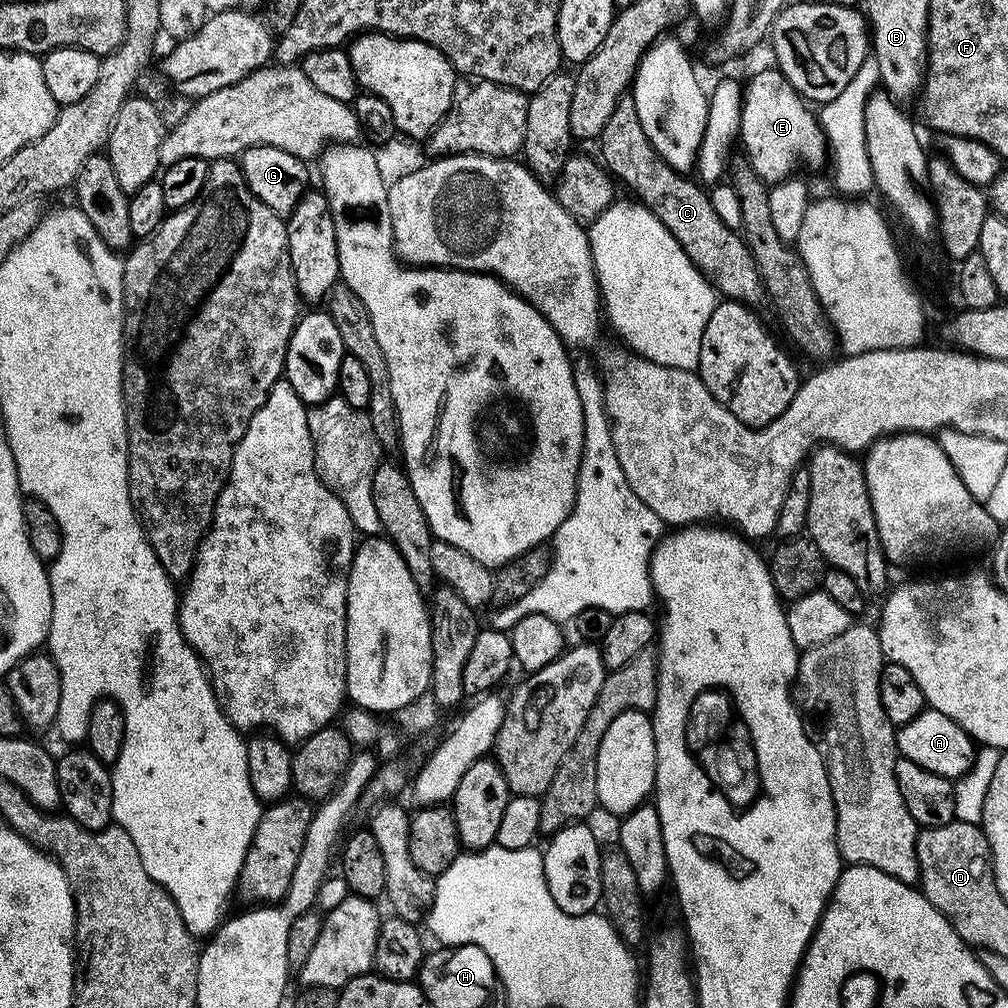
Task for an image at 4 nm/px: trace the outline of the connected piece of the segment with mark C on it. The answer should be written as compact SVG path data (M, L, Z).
M631 94L621 96L618 106L614 106L614 114L610 114L602 130L598 147L600 147L599 159L603 167L617 181L620 179L630 191L634 192L639 203L650 209L658 218L658 222L662 222L662 226L666 226L666 230L674 234L674 238L682 246L692 265L708 279L709 284L721 297L737 300L740 304L749 306L756 306L760 299L762 301L765 299L764 284L760 281L756 263L744 242L743 235L737 229L726 226L722 218L718 218L718 213L714 211L712 205L711 195L695 179L687 180L689 177L685 173L674 170L660 157L658 150L654 150L650 138L646 138L646 130L642 130L642 118L638 118L638 101Z

